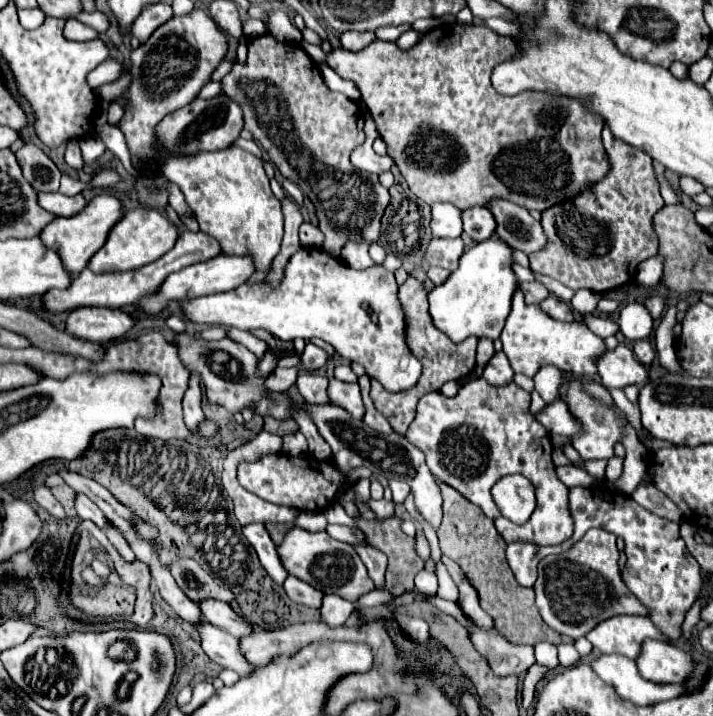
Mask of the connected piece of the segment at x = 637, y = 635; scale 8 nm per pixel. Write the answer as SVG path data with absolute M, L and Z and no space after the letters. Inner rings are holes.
M615 615L611 619L605 619L585 637L603 655L619 653L629 659L637 657L643 639L663 639L659 629L655 629L655 625L647 617L639 615Z

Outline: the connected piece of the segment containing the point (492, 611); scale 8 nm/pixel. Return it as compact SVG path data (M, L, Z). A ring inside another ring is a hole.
M439 481L439 487L443 493L443 521L441 527L437 529L441 553L451 557L465 571L467 579L479 591L483 611L493 617L495 629L499 629L499 633L513 645L533 647L541 641L549 641L553 645L573 643L571 637L559 635L543 623L535 607L533 589L525 589L515 581L505 559L507 543L503 541L503 537L499 537L495 525L491 525L491 521L483 517L483 511L471 501L467 501L465 497L461 497L459 493L455 493L455 489L451 489L449 485L443 485Z

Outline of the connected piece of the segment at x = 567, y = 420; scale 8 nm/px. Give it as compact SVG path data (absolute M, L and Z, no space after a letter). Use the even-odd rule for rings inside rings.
M553 401L543 413L539 413L535 419L539 419L539 423L549 431L549 433L557 433L557 435L567 435L573 437L581 431L579 421L571 415L571 411L567 409L567 405L563 401Z

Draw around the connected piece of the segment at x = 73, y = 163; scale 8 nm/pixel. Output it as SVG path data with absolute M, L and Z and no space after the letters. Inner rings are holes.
M75 141L67 143L67 147L65 147L65 161L67 161L69 167L81 171L81 167L83 167L83 155L81 155L79 143L75 143Z

